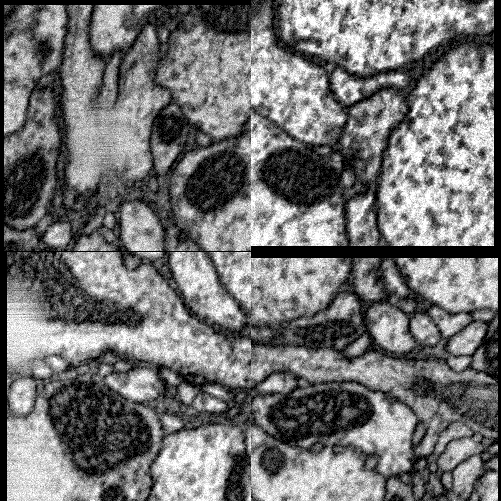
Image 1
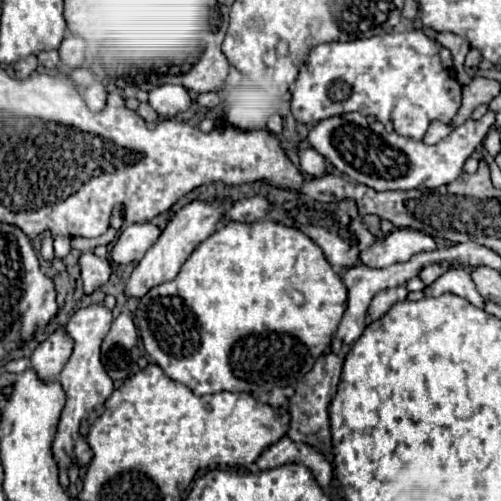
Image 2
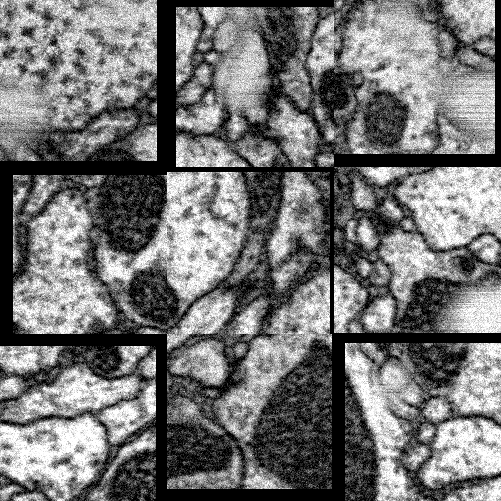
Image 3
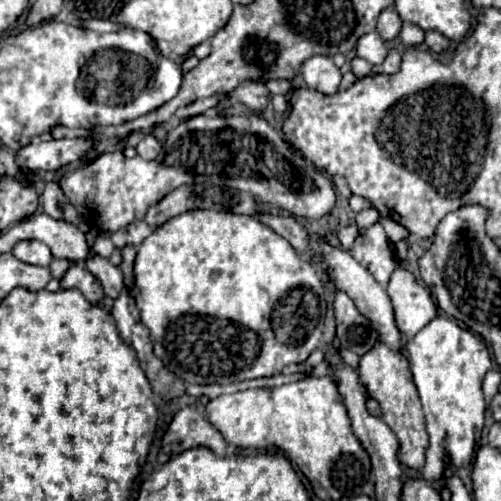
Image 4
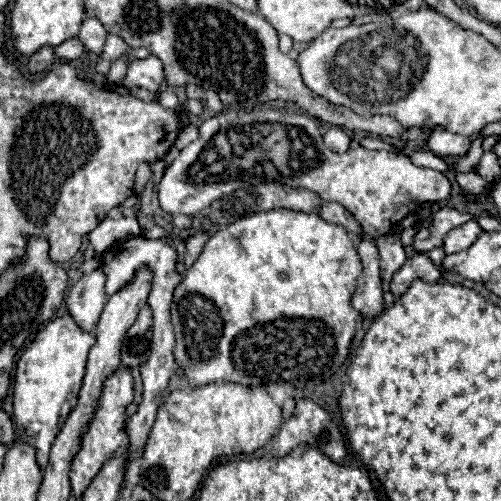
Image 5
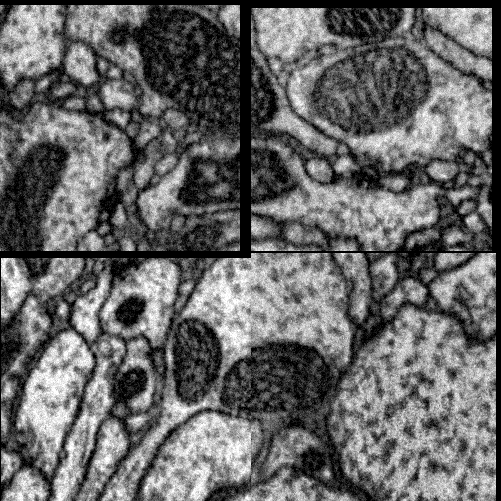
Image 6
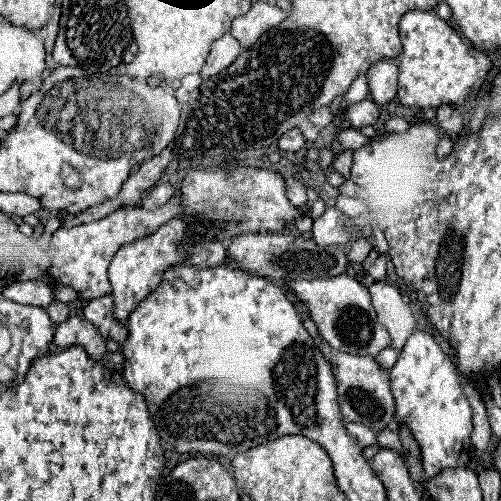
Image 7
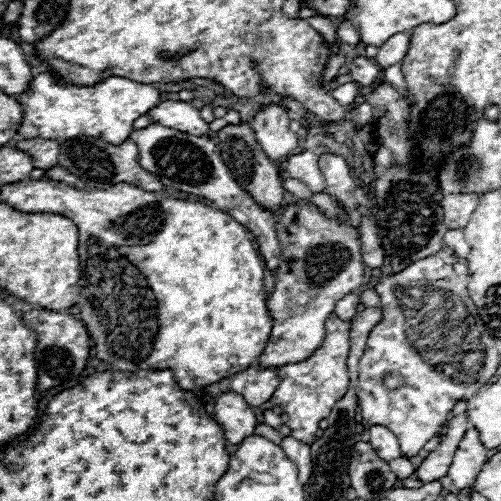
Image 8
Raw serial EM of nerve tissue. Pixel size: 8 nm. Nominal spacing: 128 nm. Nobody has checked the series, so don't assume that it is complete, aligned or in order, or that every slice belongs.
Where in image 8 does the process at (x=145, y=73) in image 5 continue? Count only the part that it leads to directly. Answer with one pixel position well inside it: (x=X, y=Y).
(x=362, y=71)

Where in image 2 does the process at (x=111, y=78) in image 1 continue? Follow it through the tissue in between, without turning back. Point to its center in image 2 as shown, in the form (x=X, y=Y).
(x=48, y=361)

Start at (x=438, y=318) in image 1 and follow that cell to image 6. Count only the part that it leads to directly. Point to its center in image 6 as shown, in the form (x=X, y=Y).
(x=490, y=272)

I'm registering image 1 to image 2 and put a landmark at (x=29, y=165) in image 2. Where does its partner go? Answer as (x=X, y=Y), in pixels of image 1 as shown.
(x=24, y=270)

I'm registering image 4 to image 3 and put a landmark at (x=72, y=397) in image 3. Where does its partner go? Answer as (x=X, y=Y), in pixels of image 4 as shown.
(x=397, y=361)

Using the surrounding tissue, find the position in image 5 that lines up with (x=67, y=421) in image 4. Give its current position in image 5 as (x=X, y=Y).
(x=432, y=409)

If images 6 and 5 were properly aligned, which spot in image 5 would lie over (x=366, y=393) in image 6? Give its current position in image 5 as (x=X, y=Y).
(x=378, y=374)

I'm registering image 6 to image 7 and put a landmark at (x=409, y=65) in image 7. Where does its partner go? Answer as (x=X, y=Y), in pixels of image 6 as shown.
(x=55, y=51)

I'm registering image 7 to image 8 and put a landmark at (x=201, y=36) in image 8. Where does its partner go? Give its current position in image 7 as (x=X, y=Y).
(x=456, y=265)

